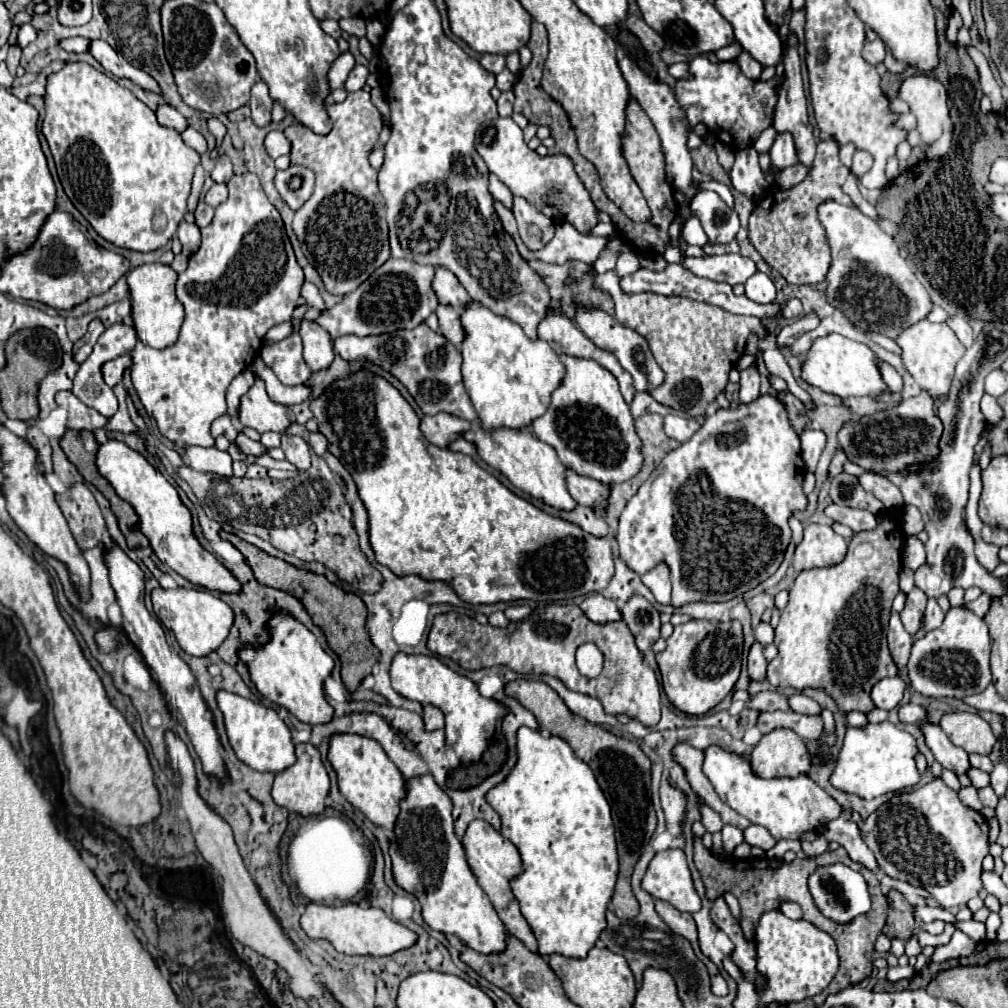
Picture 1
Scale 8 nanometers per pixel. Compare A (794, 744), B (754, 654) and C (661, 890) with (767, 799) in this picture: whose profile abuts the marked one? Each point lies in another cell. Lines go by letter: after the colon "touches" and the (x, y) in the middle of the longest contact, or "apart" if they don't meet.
A: touches (771, 777)
B: apart
C: apart

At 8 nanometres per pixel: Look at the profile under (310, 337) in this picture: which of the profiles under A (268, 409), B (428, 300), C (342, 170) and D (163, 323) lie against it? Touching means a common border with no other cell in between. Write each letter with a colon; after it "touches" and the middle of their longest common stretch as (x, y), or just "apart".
A: apart
B: touches (324, 329)
C: apart
D: apart

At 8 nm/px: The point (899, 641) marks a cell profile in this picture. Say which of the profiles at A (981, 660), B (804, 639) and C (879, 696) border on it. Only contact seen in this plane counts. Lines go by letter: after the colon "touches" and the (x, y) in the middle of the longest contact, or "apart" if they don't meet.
A: touches (907, 661)
B: touches (888, 646)
C: touches (903, 680)

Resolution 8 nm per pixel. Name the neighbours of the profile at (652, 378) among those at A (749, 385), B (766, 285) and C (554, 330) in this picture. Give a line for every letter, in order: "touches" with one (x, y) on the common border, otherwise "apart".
A: apart
B: apart
C: touches (606, 350)

